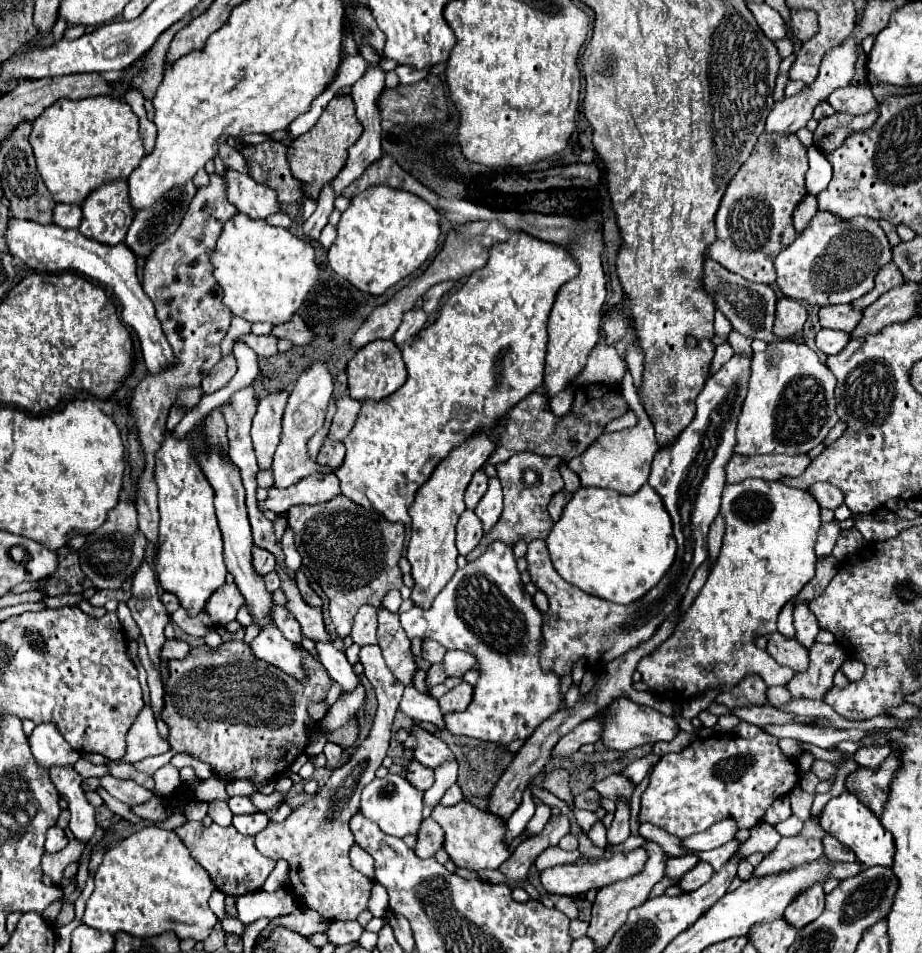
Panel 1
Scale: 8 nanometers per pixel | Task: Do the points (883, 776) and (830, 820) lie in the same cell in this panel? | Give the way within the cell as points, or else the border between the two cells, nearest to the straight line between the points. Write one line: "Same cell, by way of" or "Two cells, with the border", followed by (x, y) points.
Two cells, with the border (846, 790), (849, 793), (854, 793), (877, 817), (880, 817)

